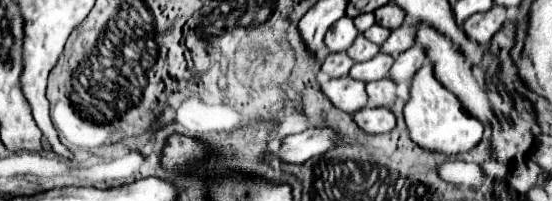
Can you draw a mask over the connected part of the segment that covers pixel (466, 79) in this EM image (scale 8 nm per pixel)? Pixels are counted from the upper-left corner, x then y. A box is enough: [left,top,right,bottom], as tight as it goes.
[415,23,497,123]

